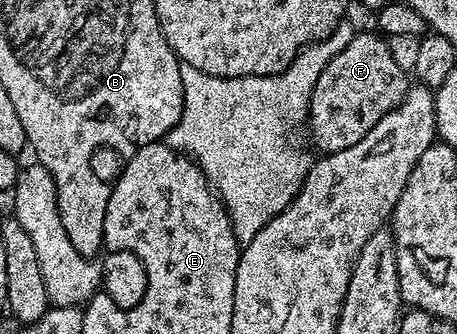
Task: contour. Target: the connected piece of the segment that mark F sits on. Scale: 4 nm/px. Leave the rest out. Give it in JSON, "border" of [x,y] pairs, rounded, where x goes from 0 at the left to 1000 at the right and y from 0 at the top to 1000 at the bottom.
{"border":[[[779,96],[764,141],[711,189],[711,213],[702,213],[681,275],[667,386],[681,395],[681,422],[700,446],[696,455],[735,458],[772,440],[772,428],[790,428],[832,356],[882,305],[895,263],[891,231],[893,210],[869,201],[845,120],[827,96]]]}

